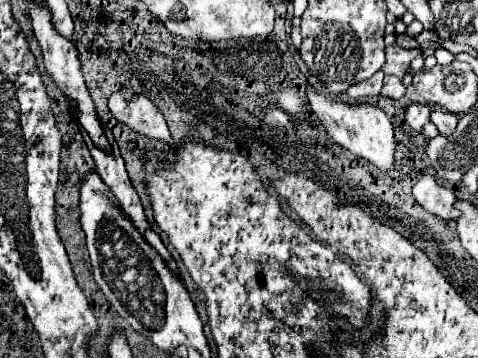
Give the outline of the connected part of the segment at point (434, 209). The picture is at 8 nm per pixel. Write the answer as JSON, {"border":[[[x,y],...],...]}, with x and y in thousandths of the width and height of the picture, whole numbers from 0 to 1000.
{"border":[[[883,492],[866,525],[862,542],[870,553],[870,564],[904,592],[908,603],[925,609],[925,615],[954,615],[958,609],[958,587],[950,581],[954,570],[954,542],[941,520],[925,520],[916,508],[916,497],[908,492]]]}

